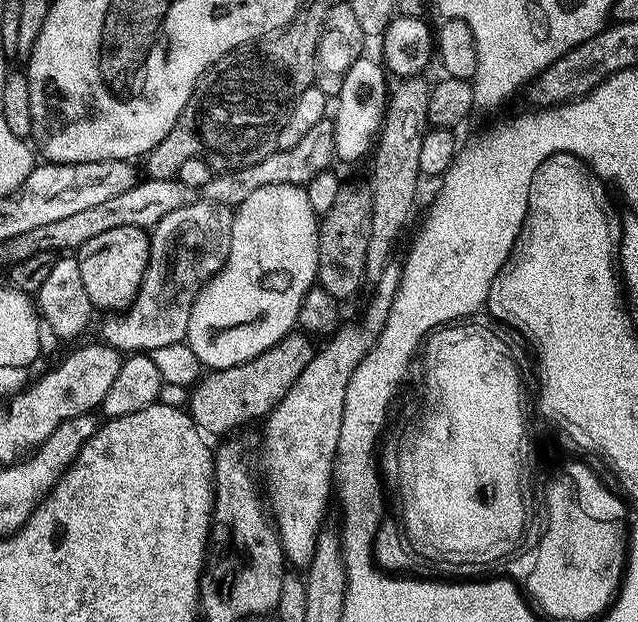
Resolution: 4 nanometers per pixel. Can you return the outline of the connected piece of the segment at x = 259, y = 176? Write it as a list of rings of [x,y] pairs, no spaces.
[[[325,117],[298,141],[290,149],[277,149],[262,157],[262,161],[257,163],[245,163],[237,166],[236,171],[224,171],[213,174],[213,177],[207,184],[202,187],[203,198],[210,203],[221,203],[230,208],[237,208],[254,189],[262,189],[262,185],[280,185],[282,183],[298,183],[306,185],[320,171],[325,171],[333,162],[334,152],[334,122],[331,118]]]

